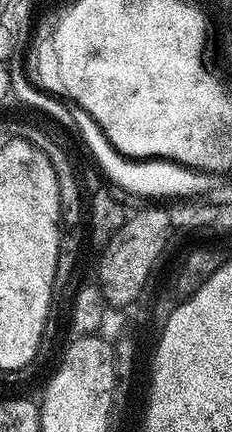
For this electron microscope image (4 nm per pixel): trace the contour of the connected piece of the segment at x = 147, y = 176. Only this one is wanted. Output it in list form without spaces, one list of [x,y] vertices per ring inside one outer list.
[[[79,107],[75,117],[82,127],[83,134],[86,135],[84,146],[94,147],[94,151],[89,153],[89,157],[101,159],[102,164],[97,169],[106,175],[108,180],[106,182],[111,187],[119,186],[120,189],[127,190],[130,194],[139,194],[145,200],[152,200],[155,194],[182,194],[192,191],[193,188],[202,184],[204,174],[201,170],[192,170],[188,166],[181,166],[179,162],[170,162],[166,158],[140,159],[121,154],[108,140],[108,136],[104,136],[100,124],[96,124],[96,120],[92,120],[92,116],[88,116],[88,112],[84,112],[84,108]]]

